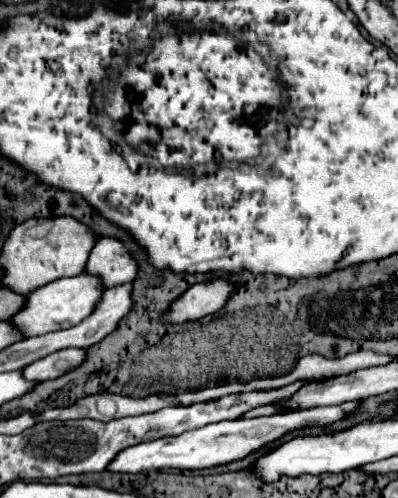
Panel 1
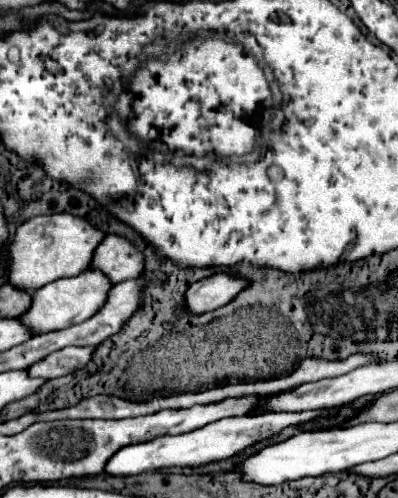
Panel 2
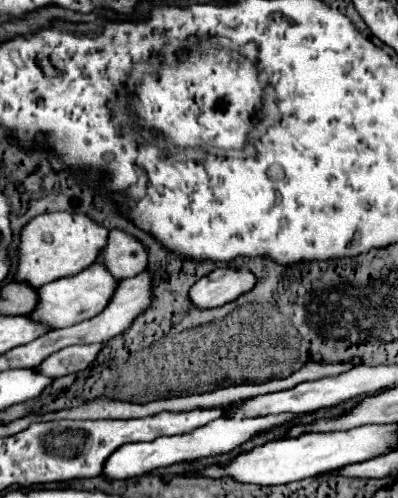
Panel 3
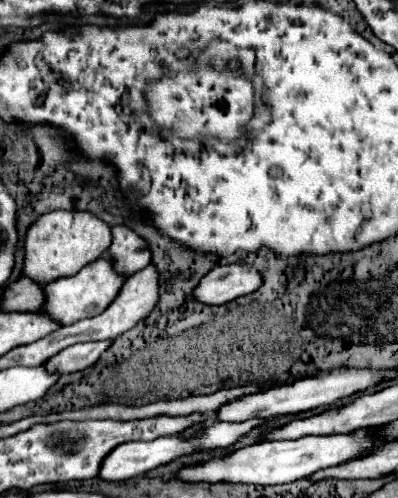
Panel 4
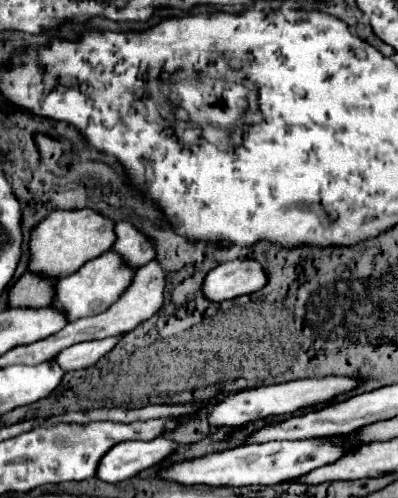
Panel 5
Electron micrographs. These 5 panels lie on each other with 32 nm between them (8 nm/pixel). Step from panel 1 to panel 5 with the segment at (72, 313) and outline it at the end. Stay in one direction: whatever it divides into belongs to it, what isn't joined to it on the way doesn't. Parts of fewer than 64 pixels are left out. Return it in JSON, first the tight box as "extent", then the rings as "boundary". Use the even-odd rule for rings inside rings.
{"extent":[56,250,136,320],"boundary":[[[108,250],[102,256],[88,260],[74,274],[60,278],[60,284],[56,284],[56,304],[64,304],[72,320],[78,320],[78,316],[100,314],[124,294],[124,290],[132,284],[134,274],[136,274],[136,268],[128,266],[126,260],[116,250]]]}

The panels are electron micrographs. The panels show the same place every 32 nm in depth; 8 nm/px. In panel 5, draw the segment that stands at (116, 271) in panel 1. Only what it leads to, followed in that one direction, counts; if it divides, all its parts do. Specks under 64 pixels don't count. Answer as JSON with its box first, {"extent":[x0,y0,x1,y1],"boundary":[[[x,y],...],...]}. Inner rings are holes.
{"extent":[112,220,156,268],"boundary":[[[122,220],[116,224],[116,244],[112,246],[112,250],[120,252],[124,256],[124,260],[128,260],[128,264],[132,264],[134,268],[144,266],[148,260],[156,258],[156,246],[154,242],[142,234],[134,224]]]}

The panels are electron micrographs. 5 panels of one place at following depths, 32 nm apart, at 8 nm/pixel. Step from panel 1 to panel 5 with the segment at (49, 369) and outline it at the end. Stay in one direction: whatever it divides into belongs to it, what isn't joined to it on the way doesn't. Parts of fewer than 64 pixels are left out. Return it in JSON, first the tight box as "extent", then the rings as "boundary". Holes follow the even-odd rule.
{"extent":[56,336,120,370],"boundary":[[[110,336],[104,340],[92,340],[92,342],[84,342],[84,344],[76,344],[72,348],[64,348],[64,352],[60,352],[56,356],[58,364],[62,364],[62,368],[70,370],[78,370],[78,368],[86,368],[98,362],[98,358],[102,358],[106,352],[110,352],[118,342],[120,336]]]}

